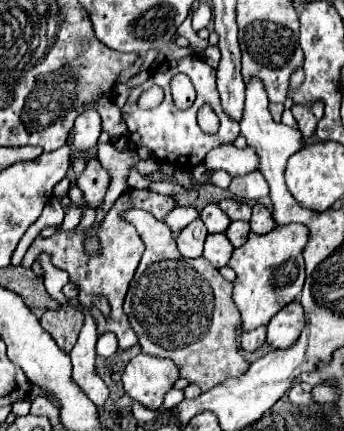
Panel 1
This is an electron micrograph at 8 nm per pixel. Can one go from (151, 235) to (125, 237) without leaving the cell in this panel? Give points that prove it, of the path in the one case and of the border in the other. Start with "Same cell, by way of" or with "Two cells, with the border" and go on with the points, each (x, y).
Two cells, with the border (139, 264), (145, 251), (145, 243), (136, 231), (136, 228), (124, 219), (123, 214), (130, 210)

